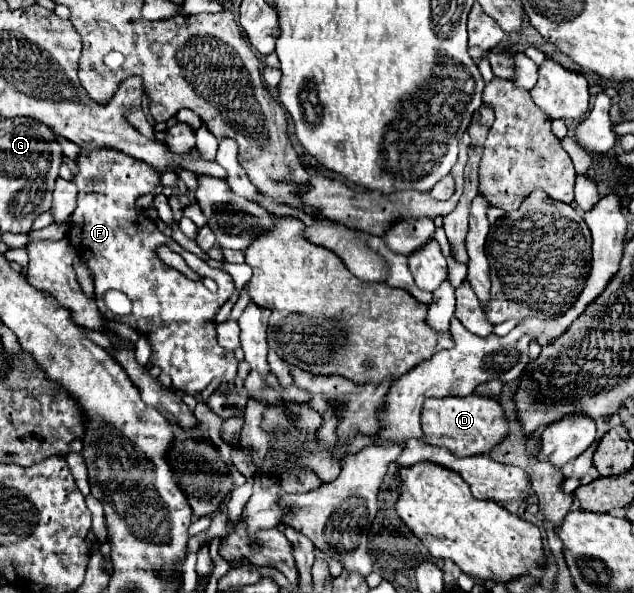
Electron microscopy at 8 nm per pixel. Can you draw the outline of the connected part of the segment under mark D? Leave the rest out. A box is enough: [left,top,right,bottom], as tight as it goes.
[421,394,507,456]

